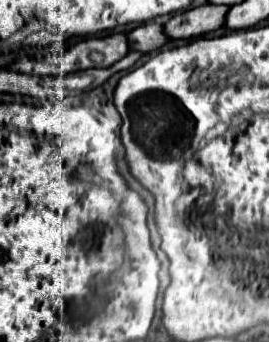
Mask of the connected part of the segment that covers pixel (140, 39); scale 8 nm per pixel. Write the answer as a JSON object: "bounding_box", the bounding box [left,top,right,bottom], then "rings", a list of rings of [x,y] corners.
{"bounding_box":[126,23,168,53],"rings":[[[144,23],[132,29],[130,33],[126,33],[126,37],[128,37],[130,49],[140,53],[156,51],[168,41],[168,37],[162,33],[162,25],[156,25],[156,23]]]}

